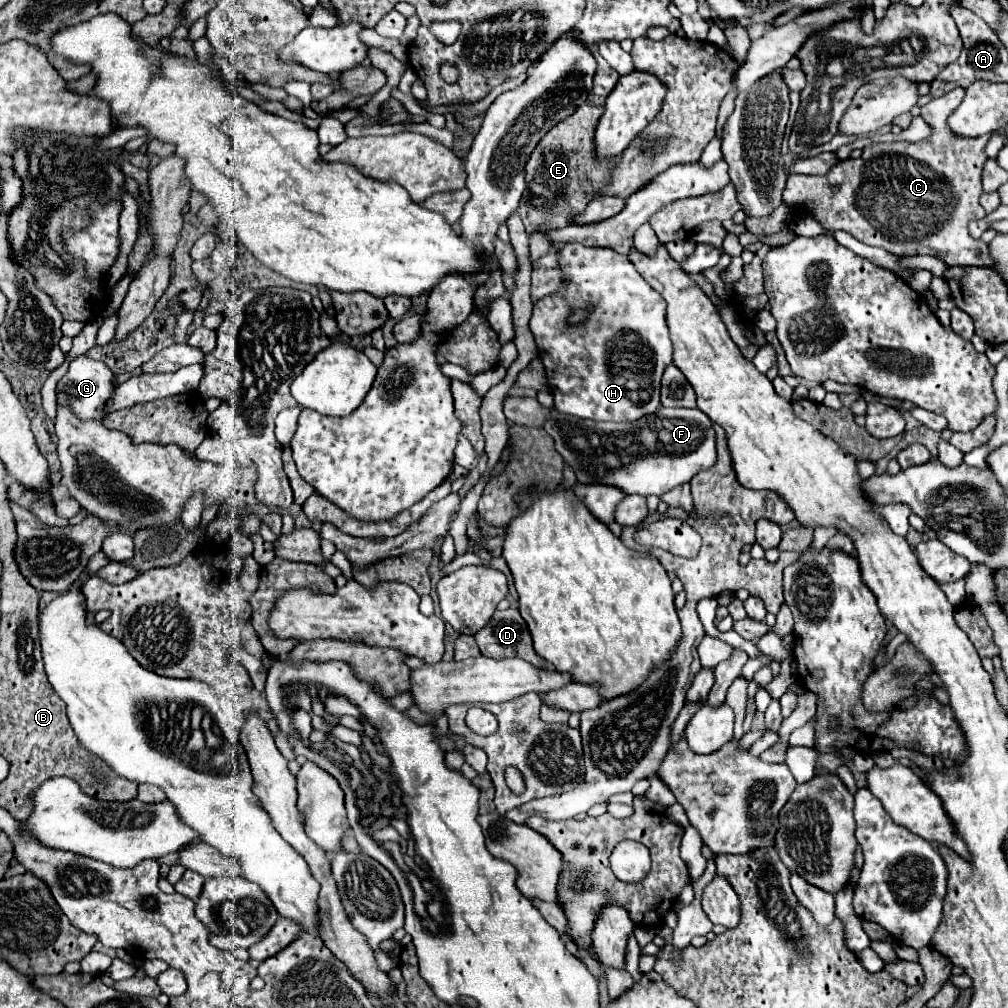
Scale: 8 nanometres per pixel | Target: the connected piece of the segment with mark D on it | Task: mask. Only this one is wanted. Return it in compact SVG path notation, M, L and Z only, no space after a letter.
M516 608L496 612L494 618L490 618L490 622L486 624L486 628L480 628L474 634L474 640L478 642L478 648L484 656L490 658L518 656L538 668L544 666L544 660L534 652L528 624L522 620Z

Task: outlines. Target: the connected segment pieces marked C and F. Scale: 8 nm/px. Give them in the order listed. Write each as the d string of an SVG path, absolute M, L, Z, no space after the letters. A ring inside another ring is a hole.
M954 88L921 107L922 118L934 119L934 132L926 140L874 142L862 150L860 158L836 162L826 176L788 176L782 204L794 210L790 216L806 214L826 230L850 232L856 240L882 246L898 256L930 254L948 266L992 266L988 244L968 234L968 222L986 216L978 200L988 136L960 138L946 126L946 118L962 98L964 90ZM832 184L836 186L834 196Z
M658 408L654 414L628 424L552 414L544 430L554 438L564 462L574 468L578 482L618 486L626 494L662 496L674 486L690 482L700 470L714 466L716 460L712 420L698 408Z

